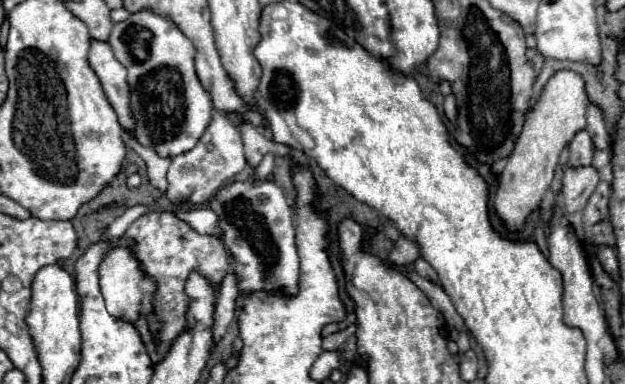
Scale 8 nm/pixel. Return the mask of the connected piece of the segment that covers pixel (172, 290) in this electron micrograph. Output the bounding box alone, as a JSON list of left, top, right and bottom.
[120,211,232,363]

